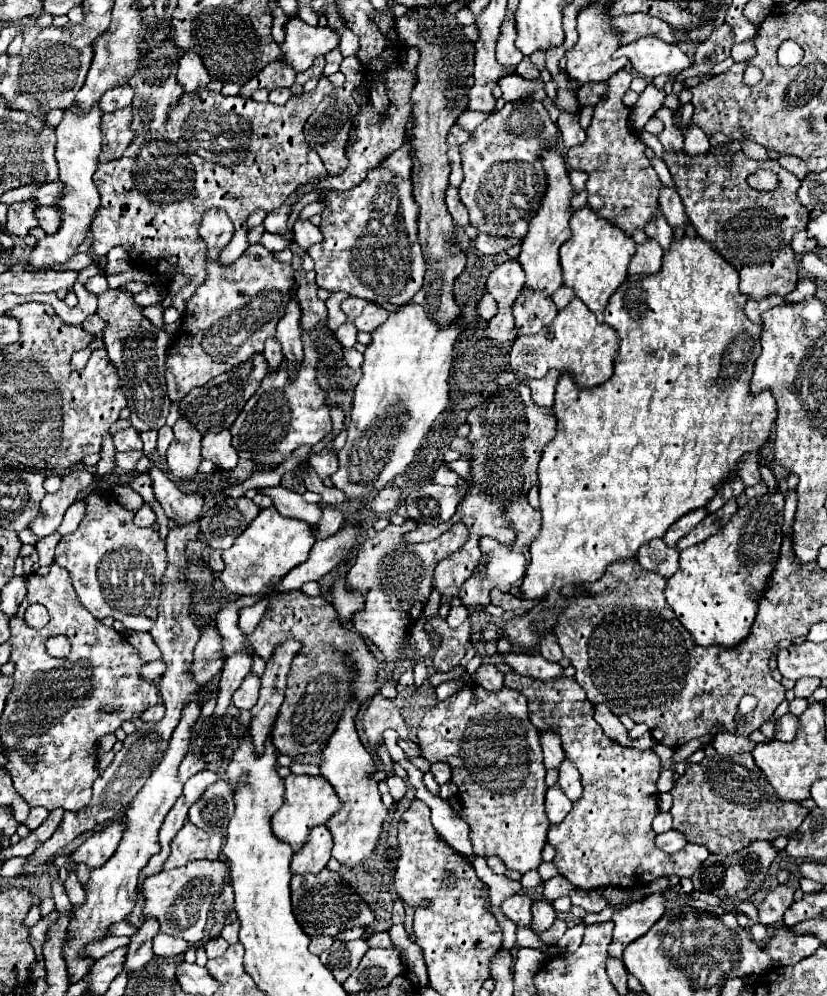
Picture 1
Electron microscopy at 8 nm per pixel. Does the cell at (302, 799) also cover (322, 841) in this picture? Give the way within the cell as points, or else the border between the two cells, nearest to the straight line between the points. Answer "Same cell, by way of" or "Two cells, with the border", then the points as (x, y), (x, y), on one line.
Two cells, with the border (295, 853), (303, 851), (305, 845), (308, 843), (308, 840), (311, 839), (311, 833), (314, 831), (315, 827), (327, 827)

